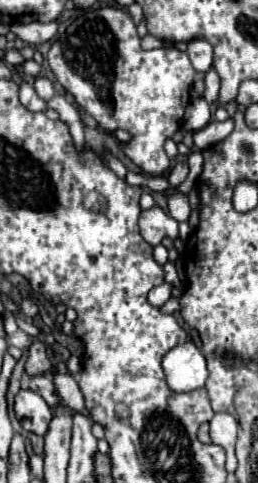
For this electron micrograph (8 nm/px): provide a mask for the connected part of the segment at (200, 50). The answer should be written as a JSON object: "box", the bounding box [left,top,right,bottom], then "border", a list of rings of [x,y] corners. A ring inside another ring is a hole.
{"box":[187,41,213,73],"border":[[[191,41],[189,43],[189,49],[187,49],[187,55],[195,67],[197,73],[207,73],[213,65],[213,49],[207,41]]]}

